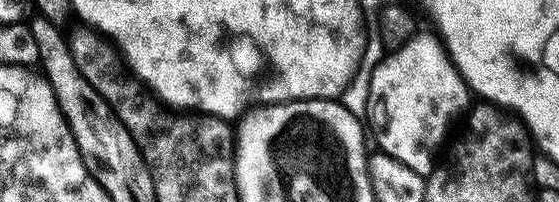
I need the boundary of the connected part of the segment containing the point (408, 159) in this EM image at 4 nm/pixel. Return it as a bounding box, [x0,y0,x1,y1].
[366,32,473,176]

